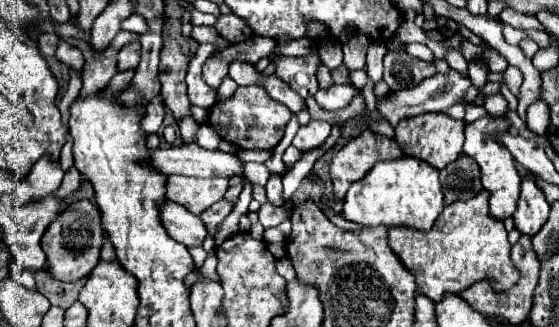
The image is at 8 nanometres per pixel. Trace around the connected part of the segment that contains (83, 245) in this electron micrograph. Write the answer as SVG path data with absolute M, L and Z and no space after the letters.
M89 200L73 202L65 212L61 212L55 222L47 228L41 238L41 248L47 256L47 274L61 282L77 282L95 268L99 262L99 252L103 246L101 214Z

